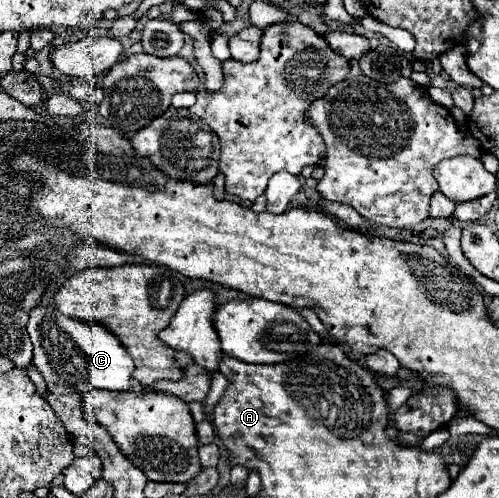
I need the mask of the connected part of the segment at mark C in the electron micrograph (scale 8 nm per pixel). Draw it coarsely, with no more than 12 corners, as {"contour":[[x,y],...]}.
{"contour":[[35,306],[33,366],[53,394],[129,390],[133,358],[105,326]]}

